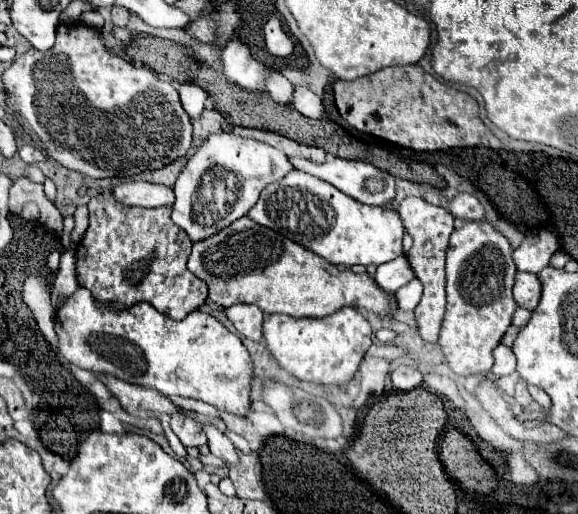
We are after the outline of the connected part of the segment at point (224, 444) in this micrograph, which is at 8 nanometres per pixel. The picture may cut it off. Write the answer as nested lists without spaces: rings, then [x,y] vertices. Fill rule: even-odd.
[[[194,418],[194,420],[202,426],[202,430],[204,430],[206,438],[208,438],[210,452],[212,452],[214,456],[218,456],[218,458],[226,460],[226,462],[228,462],[228,466],[238,464],[238,454],[236,454],[236,448],[234,448],[234,446],[232,446],[232,442],[224,436],[224,432],[220,432],[220,430],[218,430],[216,426],[212,426],[210,422],[198,420],[198,418]]]

